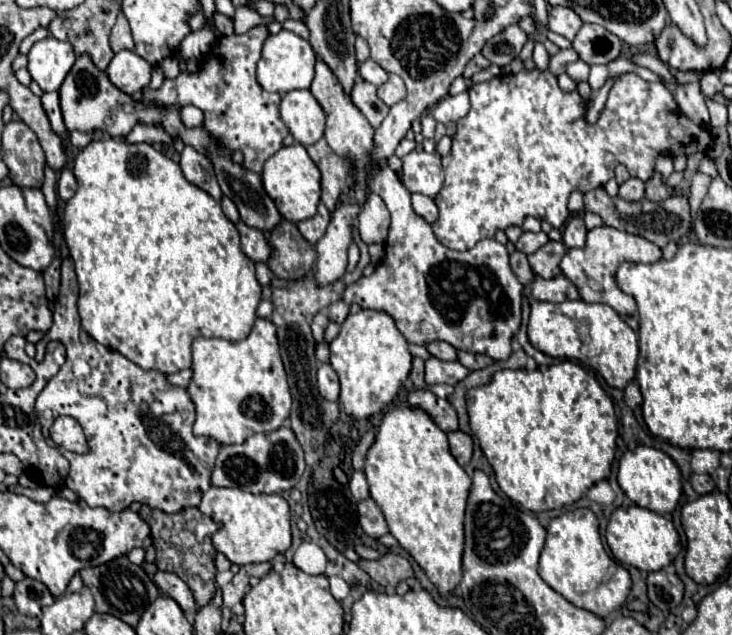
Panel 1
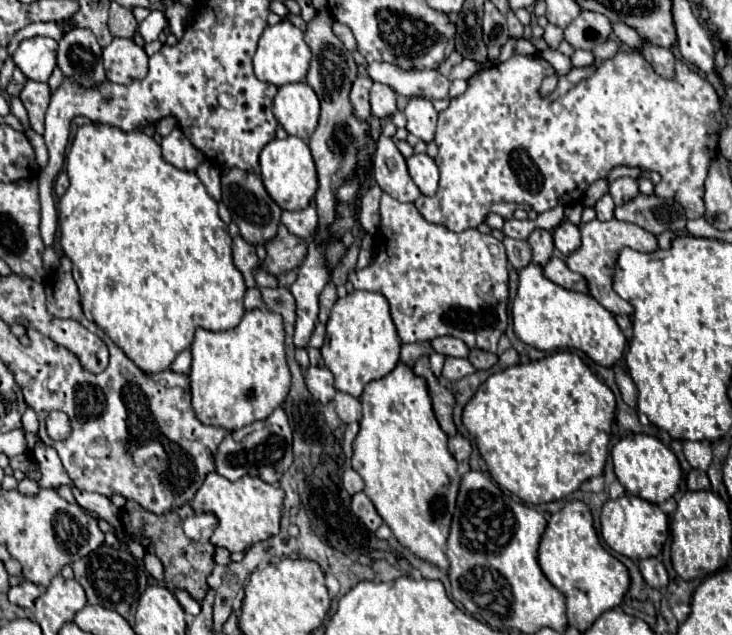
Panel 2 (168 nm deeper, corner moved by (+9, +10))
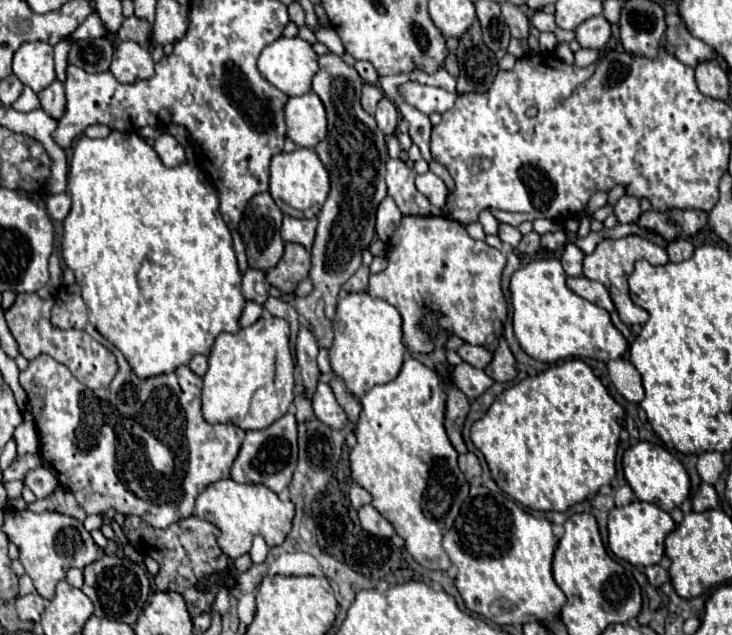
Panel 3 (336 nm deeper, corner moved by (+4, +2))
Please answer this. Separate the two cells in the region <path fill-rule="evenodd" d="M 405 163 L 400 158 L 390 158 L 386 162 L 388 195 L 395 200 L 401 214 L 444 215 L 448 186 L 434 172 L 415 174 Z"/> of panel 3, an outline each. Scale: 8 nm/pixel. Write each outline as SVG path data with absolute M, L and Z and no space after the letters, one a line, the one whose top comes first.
M390 158L386 162L386 186L388 195L395 200L401 214L418 216L439 216L445 209L433 206L427 197L417 190L416 175L400 158Z
M431 171L415 175L417 190L419 190L423 196L427 197L433 206L439 209L447 208L446 199L449 189L448 186L445 185L445 182Z

